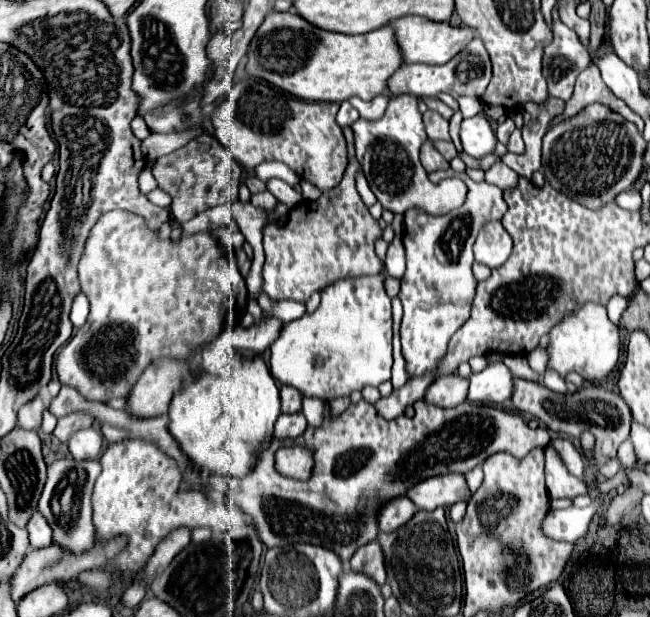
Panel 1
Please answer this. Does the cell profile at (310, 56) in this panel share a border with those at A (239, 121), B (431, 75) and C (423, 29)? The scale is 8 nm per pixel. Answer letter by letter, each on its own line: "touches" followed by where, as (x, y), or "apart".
A: touches (288, 93)
B: touches (392, 76)
C: touches (397, 42)

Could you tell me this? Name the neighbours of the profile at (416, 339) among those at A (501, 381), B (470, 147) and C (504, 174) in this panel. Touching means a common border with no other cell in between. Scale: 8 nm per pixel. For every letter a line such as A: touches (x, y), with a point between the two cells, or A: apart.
A: apart
B: apart
C: touches (494, 185)

